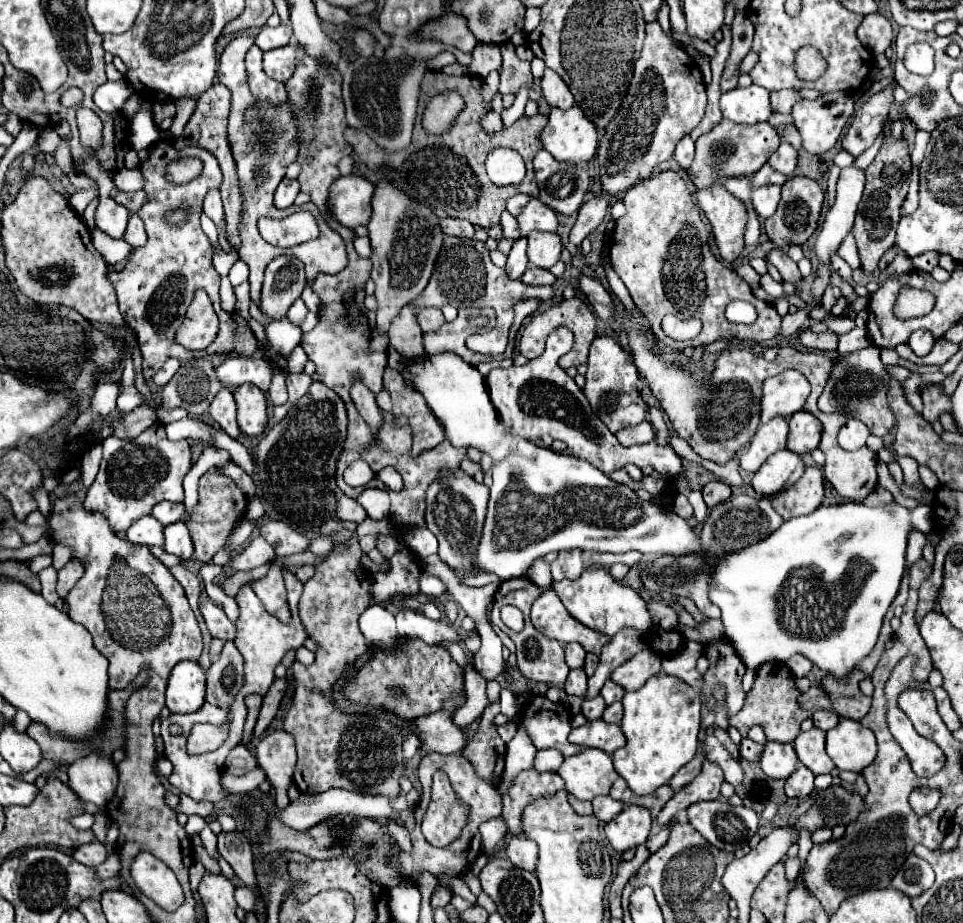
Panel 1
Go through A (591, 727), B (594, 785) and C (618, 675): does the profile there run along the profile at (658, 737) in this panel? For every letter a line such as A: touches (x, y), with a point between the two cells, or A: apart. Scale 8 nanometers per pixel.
A: touches (623, 737)
B: touches (614, 766)
C: touches (644, 683)

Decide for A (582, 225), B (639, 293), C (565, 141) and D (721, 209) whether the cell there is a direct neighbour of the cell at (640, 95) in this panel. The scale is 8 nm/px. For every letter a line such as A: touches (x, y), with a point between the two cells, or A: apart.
A: touches (608, 194)
B: touches (639, 182)
C: touches (597, 144)
D: apart

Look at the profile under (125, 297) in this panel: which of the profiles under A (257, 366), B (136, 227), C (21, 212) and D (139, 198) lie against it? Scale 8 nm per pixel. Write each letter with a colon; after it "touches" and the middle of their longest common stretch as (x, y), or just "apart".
A: touches (238, 353)
B: touches (144, 230)
C: touches (115, 295)
D: touches (145, 202)

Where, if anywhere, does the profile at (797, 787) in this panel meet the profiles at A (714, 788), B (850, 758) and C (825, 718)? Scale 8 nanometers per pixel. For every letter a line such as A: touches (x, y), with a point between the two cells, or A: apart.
A: apart
B: apart
C: apart

